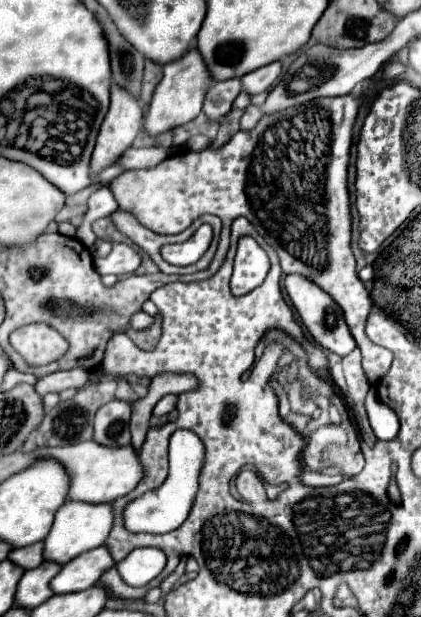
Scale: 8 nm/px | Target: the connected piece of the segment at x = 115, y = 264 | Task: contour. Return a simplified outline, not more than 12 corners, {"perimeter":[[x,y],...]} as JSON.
{"perimeter":[[124,243],[94,261],[100,275],[128,275],[140,267],[140,255]]}

